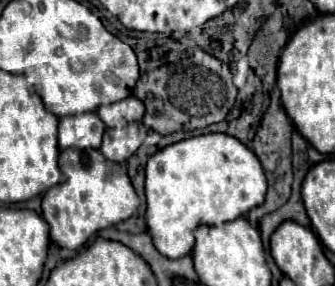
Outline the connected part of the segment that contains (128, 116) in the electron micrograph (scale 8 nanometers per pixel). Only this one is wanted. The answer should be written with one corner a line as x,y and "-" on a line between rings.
130,95
124,101
100,107
98,117
104,121
106,129
114,129
114,131
128,129
130,123
142,123
144,103
138,97

